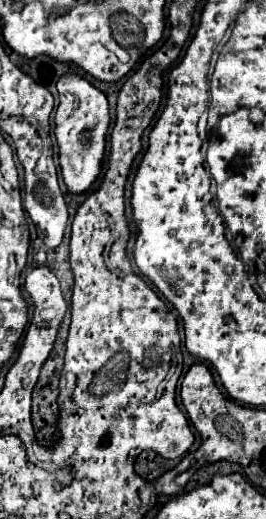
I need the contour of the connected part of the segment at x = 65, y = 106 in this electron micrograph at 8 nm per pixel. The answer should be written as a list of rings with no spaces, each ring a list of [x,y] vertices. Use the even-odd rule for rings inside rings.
[[[64,73],[58,79],[56,87],[60,93],[60,105],[56,109],[54,133],[58,141],[60,169],[68,191],[82,193],[92,187],[102,167],[102,157],[106,151],[106,129],[110,123],[108,101],[102,91],[98,91],[92,83],[88,83],[78,73]]]

